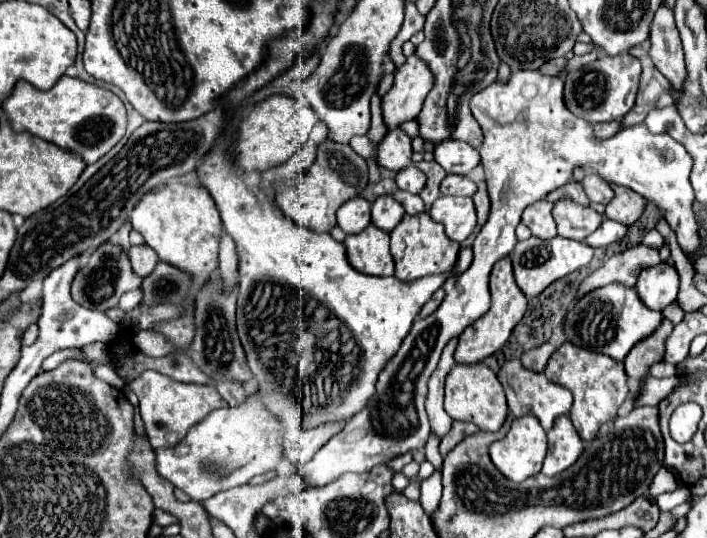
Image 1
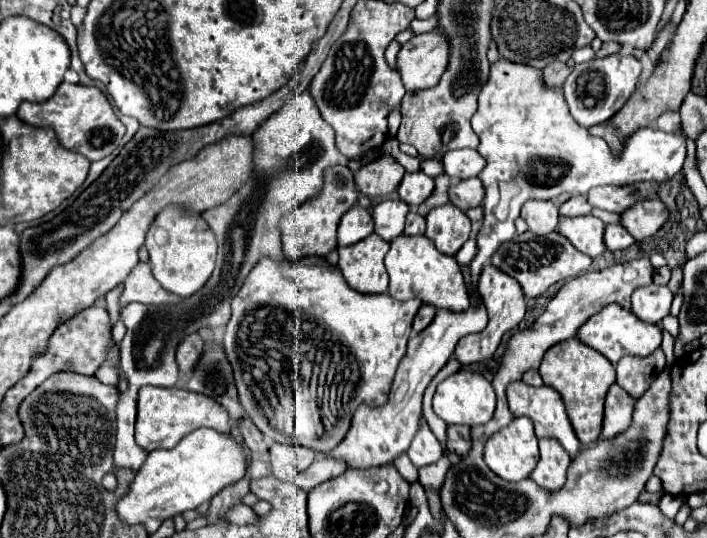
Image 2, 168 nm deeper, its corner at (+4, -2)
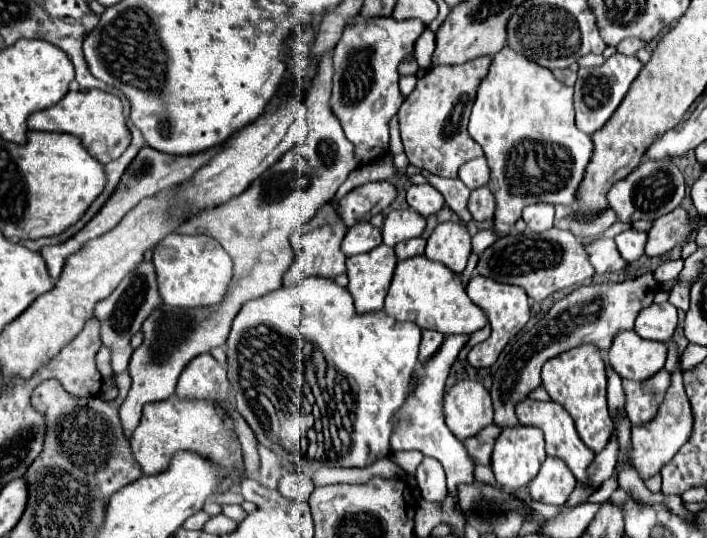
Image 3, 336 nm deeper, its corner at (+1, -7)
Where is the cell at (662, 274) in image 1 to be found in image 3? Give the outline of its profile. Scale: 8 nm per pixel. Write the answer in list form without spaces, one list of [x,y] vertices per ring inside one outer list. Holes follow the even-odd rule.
[[[669,302],[651,304],[635,320],[635,332],[645,340],[669,342],[677,328],[677,308]]]

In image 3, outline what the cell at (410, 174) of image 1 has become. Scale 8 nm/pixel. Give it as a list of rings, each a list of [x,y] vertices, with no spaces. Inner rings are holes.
[[[413,184],[407,190],[407,202],[409,202],[409,206],[413,210],[417,210],[425,218],[437,214],[443,208],[443,204],[445,204],[441,192],[435,190],[431,184],[421,184],[421,186]]]

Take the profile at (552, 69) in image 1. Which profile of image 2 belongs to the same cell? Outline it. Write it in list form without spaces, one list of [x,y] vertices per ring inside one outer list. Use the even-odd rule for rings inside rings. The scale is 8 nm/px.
[[[550,63],[548,67],[544,67],[544,81],[548,87],[562,87],[568,75],[570,67],[566,63]]]

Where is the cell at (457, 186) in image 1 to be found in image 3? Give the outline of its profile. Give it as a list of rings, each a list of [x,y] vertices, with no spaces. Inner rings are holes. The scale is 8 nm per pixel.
[[[487,186],[471,192],[469,210],[473,214],[473,220],[477,220],[477,222],[493,220],[493,216],[495,216],[495,196],[491,194],[491,190]]]

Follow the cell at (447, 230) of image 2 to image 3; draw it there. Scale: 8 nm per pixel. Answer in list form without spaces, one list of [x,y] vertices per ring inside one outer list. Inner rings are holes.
[[[455,222],[439,224],[429,236],[425,248],[427,260],[441,262],[459,276],[467,266],[469,254],[471,254],[471,236],[467,232],[467,226]]]

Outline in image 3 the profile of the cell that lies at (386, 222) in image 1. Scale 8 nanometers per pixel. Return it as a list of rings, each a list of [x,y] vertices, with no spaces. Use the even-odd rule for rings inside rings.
[[[405,208],[405,210],[393,210],[383,224],[383,242],[387,246],[397,244],[399,240],[409,240],[417,238],[423,234],[427,222],[423,216],[419,216],[415,210]]]

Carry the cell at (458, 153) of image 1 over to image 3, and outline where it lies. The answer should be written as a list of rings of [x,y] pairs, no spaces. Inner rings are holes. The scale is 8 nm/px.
[[[475,158],[475,160],[467,162],[467,164],[463,164],[459,168],[459,178],[471,190],[485,186],[489,182],[489,166],[487,166],[487,160],[485,158]]]

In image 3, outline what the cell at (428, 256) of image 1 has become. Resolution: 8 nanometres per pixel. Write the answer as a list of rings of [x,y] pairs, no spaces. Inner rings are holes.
[[[415,256],[415,260],[397,262],[389,294],[385,298],[385,312],[397,322],[415,322],[421,330],[437,330],[445,336],[467,334],[485,328],[489,324],[487,314],[471,302],[465,294],[461,278],[455,276],[443,264],[435,264],[425,256]]]

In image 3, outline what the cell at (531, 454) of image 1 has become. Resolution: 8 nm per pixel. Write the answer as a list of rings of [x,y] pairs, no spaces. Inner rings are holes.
[[[511,426],[505,428],[501,432],[501,436],[495,442],[493,448],[493,458],[491,458],[491,468],[495,472],[497,482],[505,488],[505,490],[519,490],[523,486],[527,486],[539,472],[541,464],[545,462],[547,454],[545,454],[545,440],[543,440],[543,432],[539,432],[539,428],[531,428],[531,426]]]

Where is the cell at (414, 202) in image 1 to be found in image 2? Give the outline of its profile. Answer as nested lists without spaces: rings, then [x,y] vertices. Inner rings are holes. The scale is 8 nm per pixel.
[[[408,211],[404,233],[406,233],[406,235],[418,235],[418,233],[424,233],[424,229],[426,229],[424,217],[420,217],[416,211]]]

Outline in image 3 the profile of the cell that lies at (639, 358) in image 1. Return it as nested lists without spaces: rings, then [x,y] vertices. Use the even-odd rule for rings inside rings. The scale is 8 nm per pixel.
[[[667,370],[659,372],[659,376],[645,380],[643,384],[633,380],[623,380],[623,392],[625,392],[625,412],[633,426],[647,424],[655,418],[659,404],[663,402],[663,396],[669,388],[671,374]]]

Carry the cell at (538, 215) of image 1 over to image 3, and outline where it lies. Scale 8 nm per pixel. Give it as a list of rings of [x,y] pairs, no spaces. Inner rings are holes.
[[[539,202],[539,204],[531,204],[523,210],[523,220],[527,222],[531,232],[545,232],[553,226],[553,216],[555,216],[555,208],[551,204]]]

